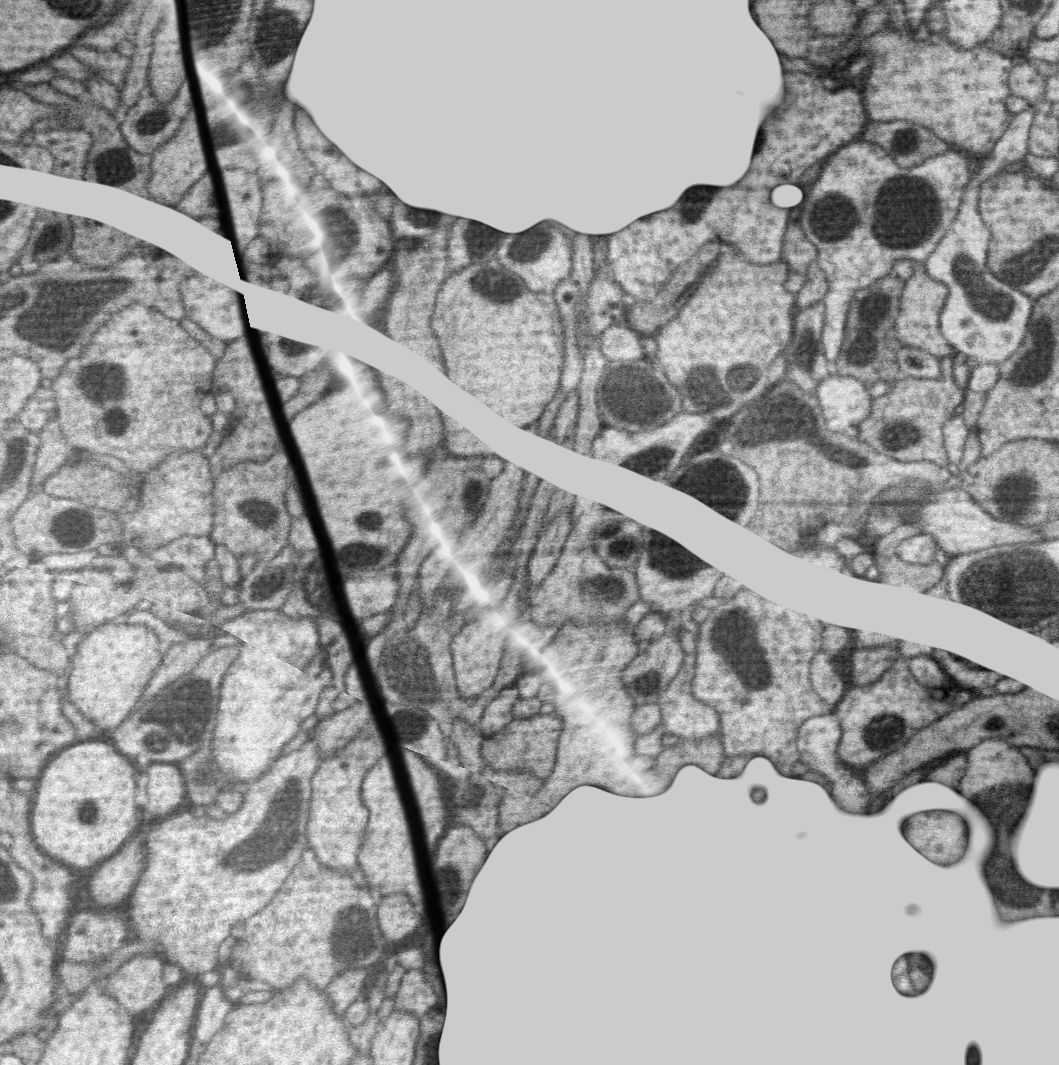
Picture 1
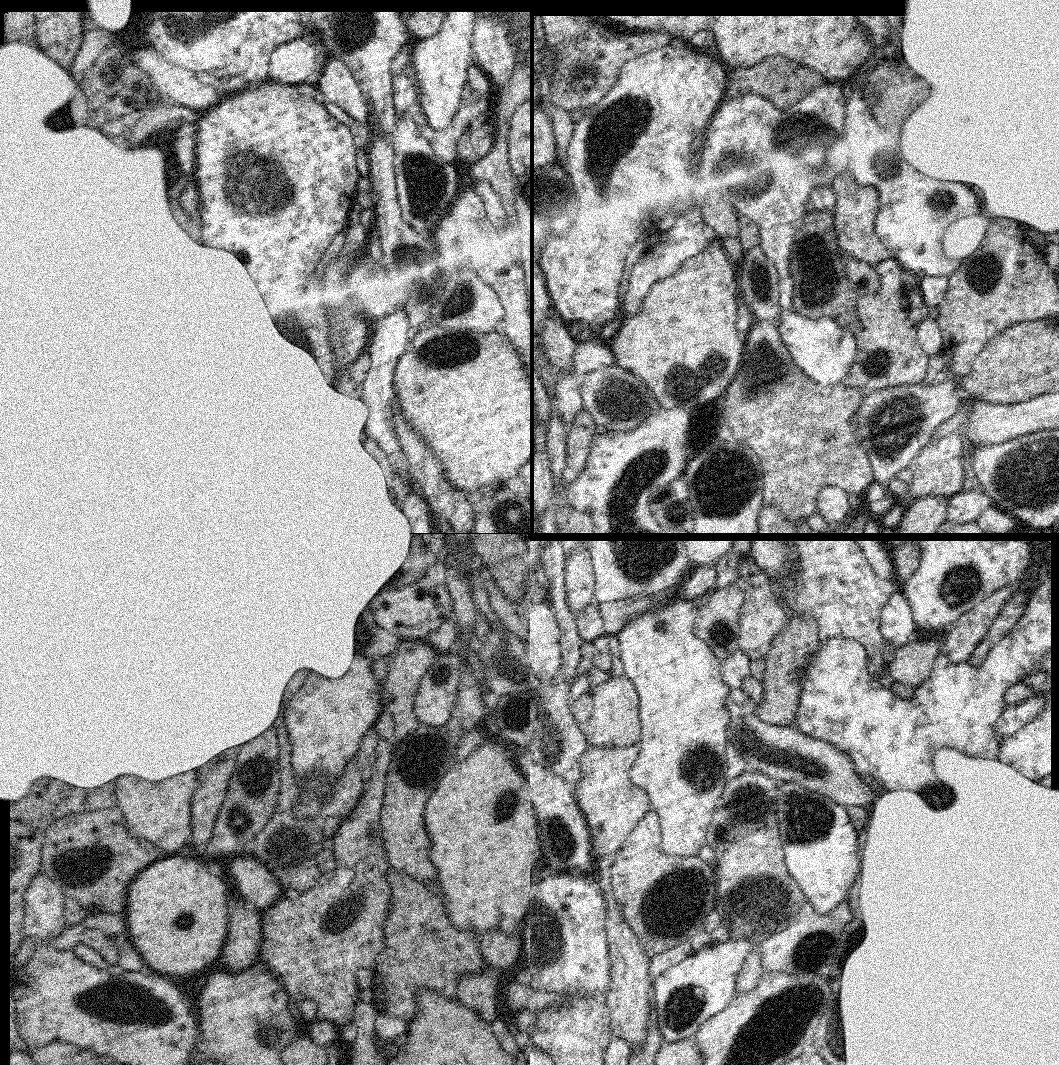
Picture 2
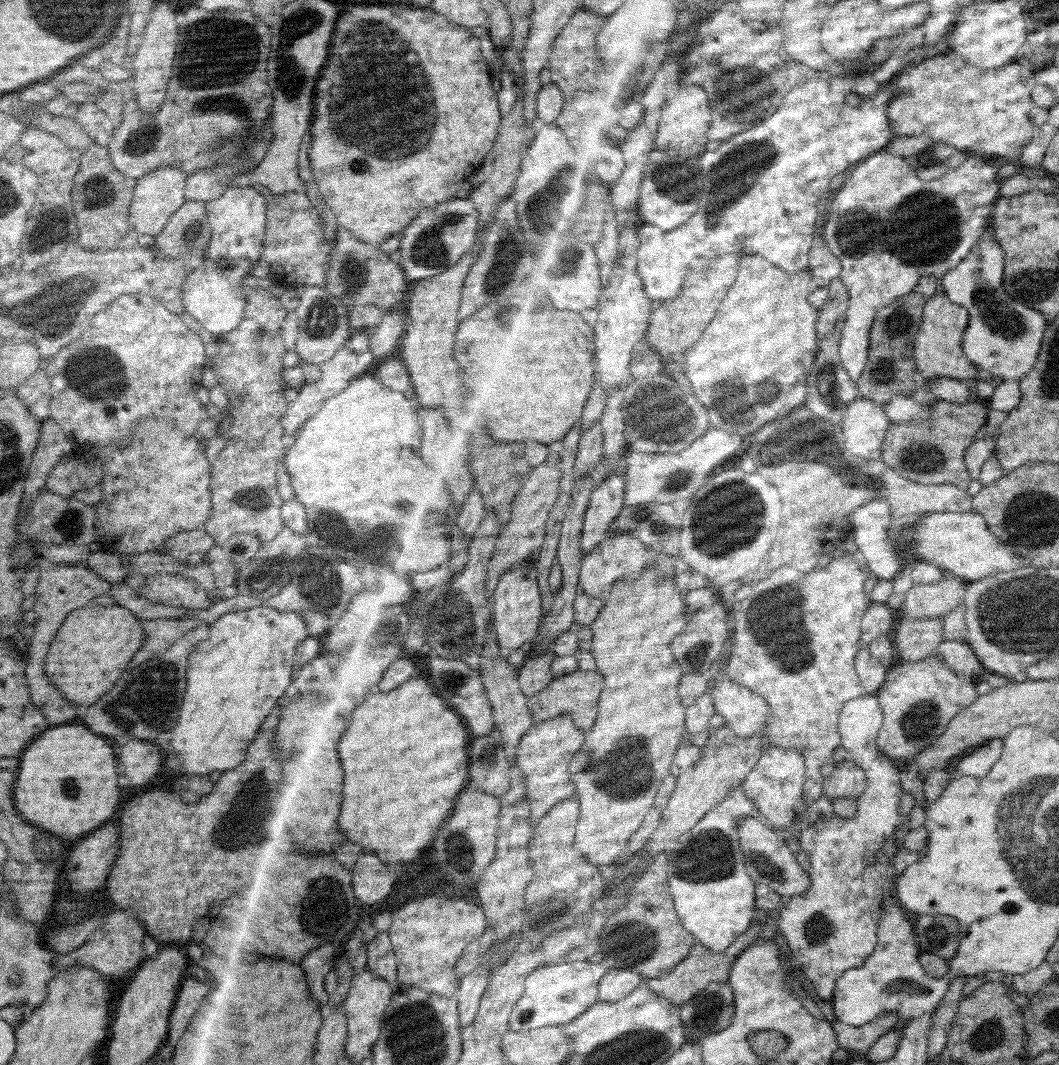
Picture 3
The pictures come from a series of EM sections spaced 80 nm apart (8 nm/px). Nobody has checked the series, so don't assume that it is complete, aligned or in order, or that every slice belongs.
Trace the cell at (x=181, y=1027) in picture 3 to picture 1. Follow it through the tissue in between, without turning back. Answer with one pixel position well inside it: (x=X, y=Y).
(x=214, y=1009)

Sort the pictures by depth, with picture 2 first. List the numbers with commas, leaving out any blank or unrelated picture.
2, 1, 3

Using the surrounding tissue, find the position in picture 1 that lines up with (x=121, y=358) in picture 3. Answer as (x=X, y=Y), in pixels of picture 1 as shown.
(x=128, y=367)

